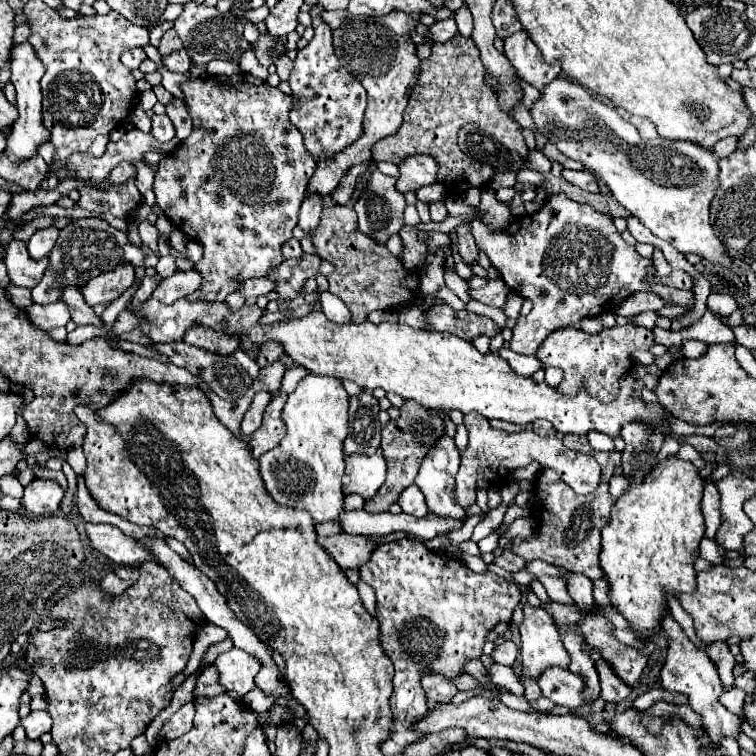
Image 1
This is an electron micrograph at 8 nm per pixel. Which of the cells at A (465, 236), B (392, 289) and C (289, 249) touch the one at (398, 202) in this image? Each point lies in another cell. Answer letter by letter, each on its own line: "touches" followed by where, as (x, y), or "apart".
A: apart
B: touches (362, 231)
C: apart

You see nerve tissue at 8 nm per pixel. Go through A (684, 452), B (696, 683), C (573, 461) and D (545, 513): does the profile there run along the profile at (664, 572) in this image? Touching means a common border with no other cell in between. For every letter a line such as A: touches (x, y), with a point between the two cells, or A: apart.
A: touches (688, 461)
B: touches (661, 619)
C: apart
D: touches (601, 542)

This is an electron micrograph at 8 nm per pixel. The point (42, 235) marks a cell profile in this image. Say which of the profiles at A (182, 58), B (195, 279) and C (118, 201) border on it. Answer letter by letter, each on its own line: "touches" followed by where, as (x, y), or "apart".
A: apart
B: apart
C: apart

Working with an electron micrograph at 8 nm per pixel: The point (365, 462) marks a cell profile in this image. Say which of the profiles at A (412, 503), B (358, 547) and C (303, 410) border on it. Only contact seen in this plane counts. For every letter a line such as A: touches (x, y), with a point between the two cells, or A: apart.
A: apart
B: apart
C: touches (342, 475)

